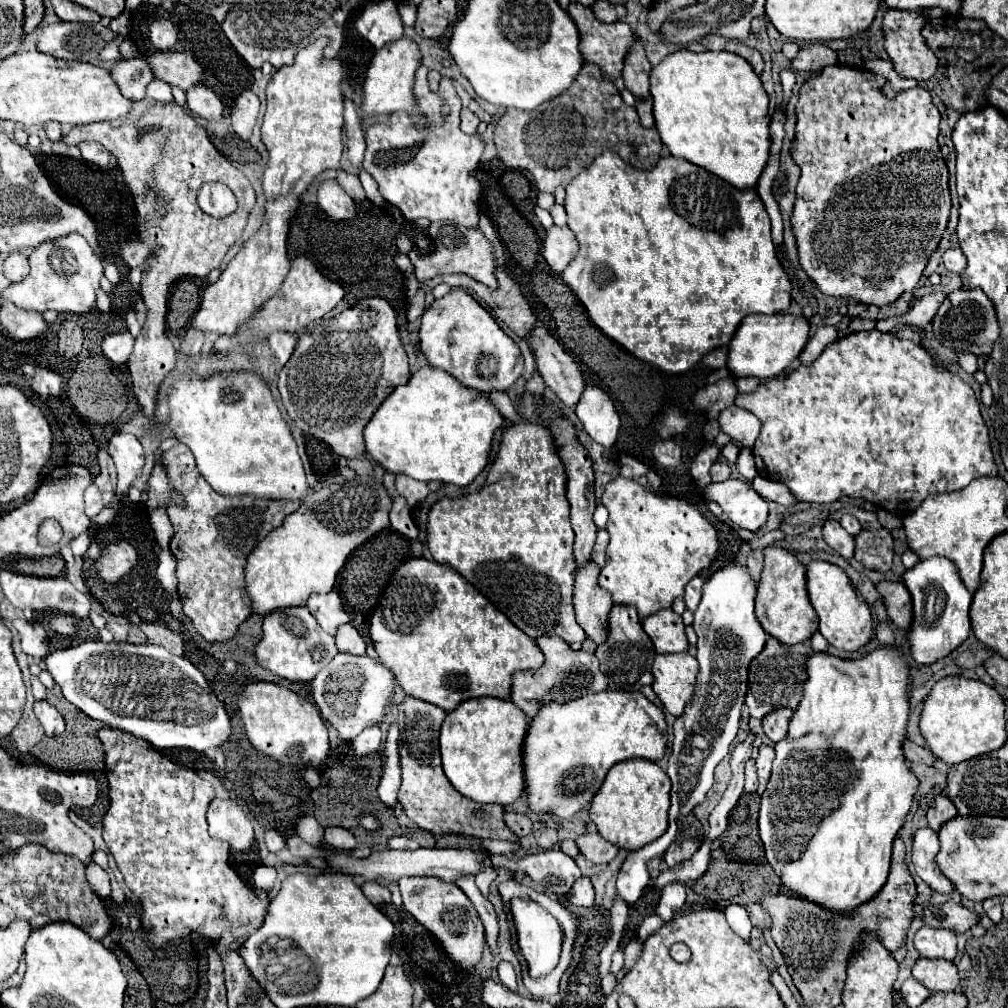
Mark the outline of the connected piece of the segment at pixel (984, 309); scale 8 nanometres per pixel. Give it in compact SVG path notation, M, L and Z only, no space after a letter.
M954 290L952 294L948 294L932 320L932 326L936 338L940 338L944 346L952 350L966 350L974 356L986 356L1000 336L992 302L988 302L988 296L982 290Z

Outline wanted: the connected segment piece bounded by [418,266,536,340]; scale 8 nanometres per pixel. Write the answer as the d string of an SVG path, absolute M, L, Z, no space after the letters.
M500 266L500 270L496 272L496 278L498 278L498 282L500 282L500 286L498 286L498 290L488 290L484 284L480 284L480 282L476 282L476 280L470 280L468 276L464 276L464 274L448 274L448 276L436 276L434 280L428 280L428 282L420 282L418 284L418 288L420 290L424 290L424 292L430 292L436 284L442 284L442 282L446 282L448 286L452 286L452 288L468 288L468 290L472 290L482 302L486 302L486 306L516 334L516 336L520 336L520 338L528 338L530 336L530 332L532 332L532 328L534 328L534 324L536 324L536 316L534 316L534 312L532 312L532 308L530 308L530 304L526 302L526 298L522 296L522 292L520 292L520 288L518 288L518 284L508 276L508 272L506 272L506 268L504 266Z

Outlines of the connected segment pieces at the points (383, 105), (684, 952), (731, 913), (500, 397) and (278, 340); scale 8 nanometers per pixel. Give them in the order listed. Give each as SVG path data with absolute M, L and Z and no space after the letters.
M406 38L390 42L390 46L384 46L382 50L374 54L374 58L368 64L364 86L362 86L362 106L360 106L362 126L370 124L370 120L374 120L378 114L390 114L398 110L414 112L414 118L420 122L416 102L412 100L412 82L414 82L414 72L418 66L420 66L418 44Z
M674 944L674 946L670 948L670 956L672 956L676 962L688 962L690 950L688 950L686 944Z
M729 904L726 910L724 910L724 914L726 914L726 920L728 920L730 928L732 928L738 936L742 936L744 940L748 940L748 938L750 938L752 924L750 924L750 916L748 916L746 908L740 906L740 904Z
M489 392L486 393L486 396L494 402L494 405L498 408L500 414L502 414L506 419L513 423L524 421L524 418L515 411L507 394L501 392Z
M272 332L270 334L270 348L282 366L290 360L290 356L296 348L296 342L298 342L298 336L290 334L290 332Z

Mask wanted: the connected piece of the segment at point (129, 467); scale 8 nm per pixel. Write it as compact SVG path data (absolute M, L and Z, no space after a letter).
M118 432L110 438L108 452L118 468L118 496L126 496L134 478L140 476L144 466L144 450L134 434Z

